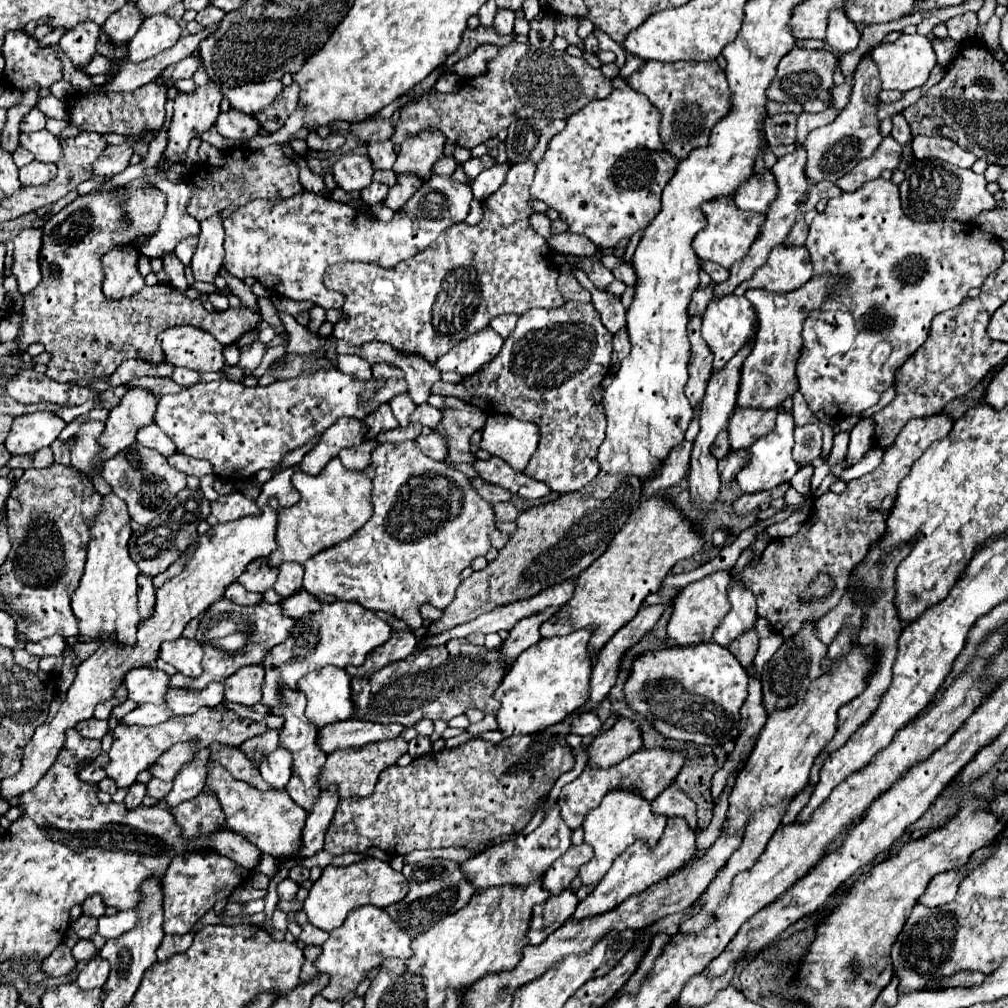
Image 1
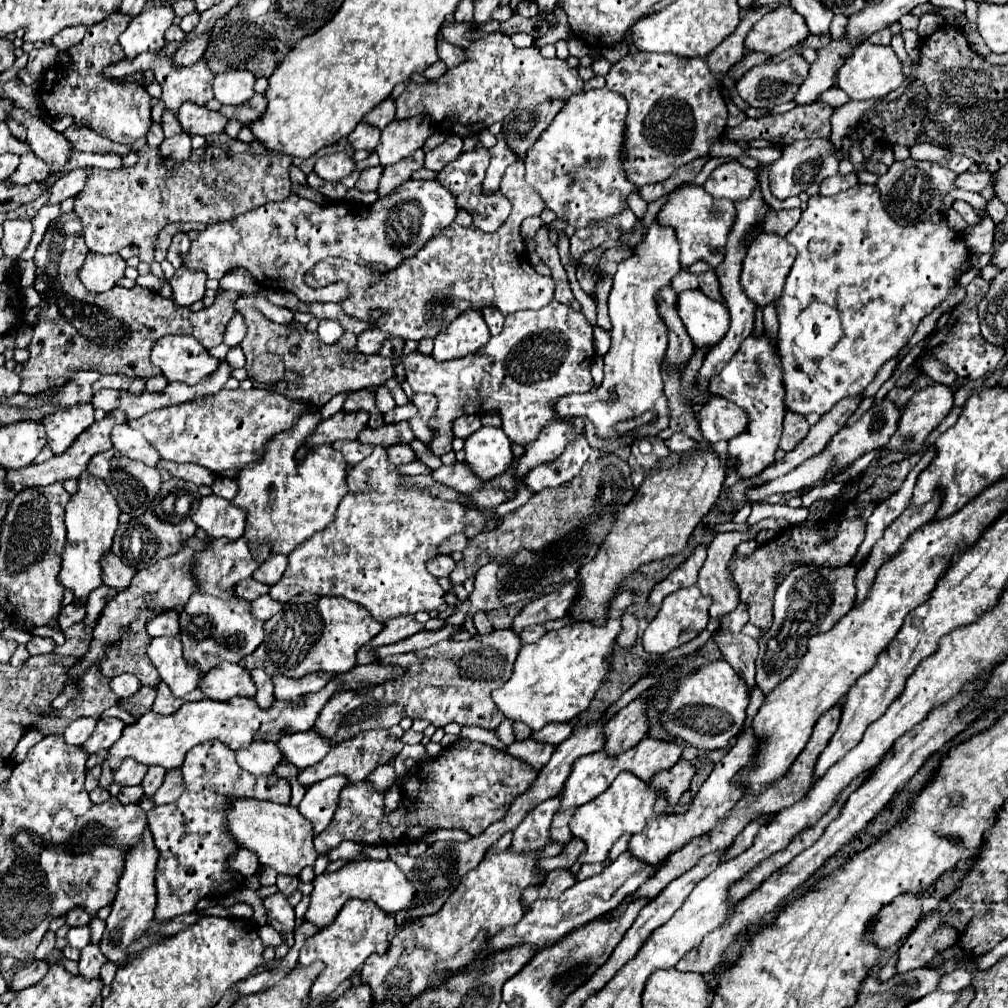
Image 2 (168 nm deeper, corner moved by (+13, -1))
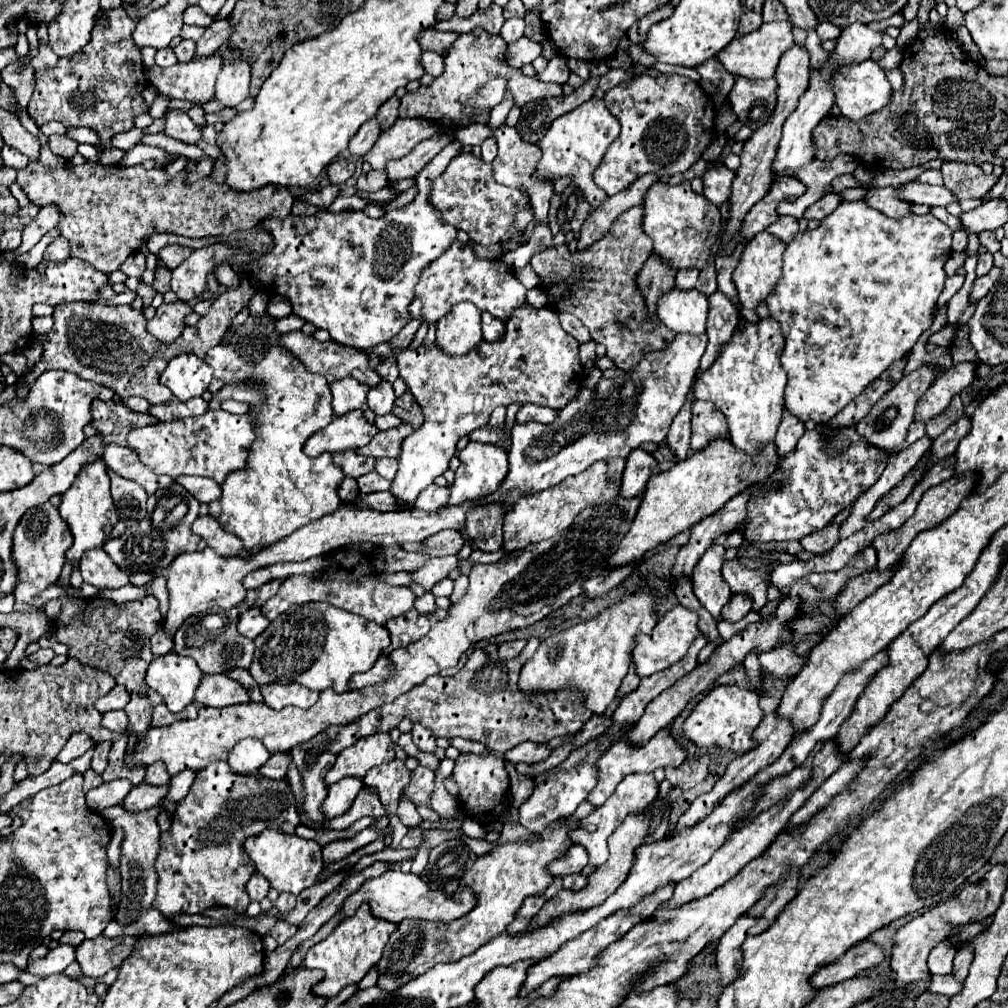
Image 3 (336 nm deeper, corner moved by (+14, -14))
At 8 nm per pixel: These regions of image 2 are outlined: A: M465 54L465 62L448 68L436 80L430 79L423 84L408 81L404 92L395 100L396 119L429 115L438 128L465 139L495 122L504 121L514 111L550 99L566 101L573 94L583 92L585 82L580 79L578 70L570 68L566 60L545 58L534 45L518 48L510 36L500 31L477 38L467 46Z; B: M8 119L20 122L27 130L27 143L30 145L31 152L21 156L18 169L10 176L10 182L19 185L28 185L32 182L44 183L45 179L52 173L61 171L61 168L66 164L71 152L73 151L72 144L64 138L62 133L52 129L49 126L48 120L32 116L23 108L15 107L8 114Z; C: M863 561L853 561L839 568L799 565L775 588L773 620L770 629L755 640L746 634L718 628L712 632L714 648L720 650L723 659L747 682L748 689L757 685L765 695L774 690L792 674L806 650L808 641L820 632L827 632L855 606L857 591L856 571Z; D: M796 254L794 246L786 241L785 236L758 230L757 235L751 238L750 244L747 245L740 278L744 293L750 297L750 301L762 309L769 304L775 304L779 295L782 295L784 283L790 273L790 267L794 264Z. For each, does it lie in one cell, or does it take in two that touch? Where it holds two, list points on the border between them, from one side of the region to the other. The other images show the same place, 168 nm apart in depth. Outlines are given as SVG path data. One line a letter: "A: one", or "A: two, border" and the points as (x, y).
A: one
B: two, border (31, 152), (46, 161), (51, 167), (52, 172)
C: two, border (757, 640), (758, 651), (754, 660), (755, 684)
D: one

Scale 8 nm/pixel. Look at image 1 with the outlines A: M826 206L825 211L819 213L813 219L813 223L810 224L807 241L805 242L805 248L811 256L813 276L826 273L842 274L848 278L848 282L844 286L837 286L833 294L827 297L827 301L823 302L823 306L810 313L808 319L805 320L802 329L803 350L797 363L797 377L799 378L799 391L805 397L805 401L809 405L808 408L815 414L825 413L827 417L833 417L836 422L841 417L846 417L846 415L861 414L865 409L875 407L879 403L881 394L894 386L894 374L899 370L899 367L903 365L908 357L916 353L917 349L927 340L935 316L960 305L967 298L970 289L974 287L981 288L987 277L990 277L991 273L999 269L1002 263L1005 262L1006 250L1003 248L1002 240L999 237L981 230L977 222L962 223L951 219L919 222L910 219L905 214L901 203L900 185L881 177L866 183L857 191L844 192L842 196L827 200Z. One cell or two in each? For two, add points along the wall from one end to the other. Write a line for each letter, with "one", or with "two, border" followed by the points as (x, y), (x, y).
A: one

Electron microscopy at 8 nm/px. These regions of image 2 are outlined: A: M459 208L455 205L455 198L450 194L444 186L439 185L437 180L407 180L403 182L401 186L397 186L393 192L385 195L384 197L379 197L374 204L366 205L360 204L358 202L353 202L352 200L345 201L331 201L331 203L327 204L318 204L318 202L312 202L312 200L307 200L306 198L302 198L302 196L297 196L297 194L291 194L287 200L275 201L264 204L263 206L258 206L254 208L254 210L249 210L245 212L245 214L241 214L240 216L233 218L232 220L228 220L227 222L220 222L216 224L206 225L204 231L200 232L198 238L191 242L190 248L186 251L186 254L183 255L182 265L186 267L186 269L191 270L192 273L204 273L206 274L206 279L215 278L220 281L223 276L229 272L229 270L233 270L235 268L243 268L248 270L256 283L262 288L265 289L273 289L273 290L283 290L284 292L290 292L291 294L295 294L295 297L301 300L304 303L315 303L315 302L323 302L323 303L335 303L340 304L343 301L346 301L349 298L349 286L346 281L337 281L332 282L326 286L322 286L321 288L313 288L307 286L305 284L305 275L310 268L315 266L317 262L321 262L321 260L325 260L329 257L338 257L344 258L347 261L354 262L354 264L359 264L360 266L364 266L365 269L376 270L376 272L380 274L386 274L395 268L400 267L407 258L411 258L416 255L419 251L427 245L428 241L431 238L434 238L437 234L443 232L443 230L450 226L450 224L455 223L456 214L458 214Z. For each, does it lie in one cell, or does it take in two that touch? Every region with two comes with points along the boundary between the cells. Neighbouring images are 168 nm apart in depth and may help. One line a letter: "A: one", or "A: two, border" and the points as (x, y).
A: one

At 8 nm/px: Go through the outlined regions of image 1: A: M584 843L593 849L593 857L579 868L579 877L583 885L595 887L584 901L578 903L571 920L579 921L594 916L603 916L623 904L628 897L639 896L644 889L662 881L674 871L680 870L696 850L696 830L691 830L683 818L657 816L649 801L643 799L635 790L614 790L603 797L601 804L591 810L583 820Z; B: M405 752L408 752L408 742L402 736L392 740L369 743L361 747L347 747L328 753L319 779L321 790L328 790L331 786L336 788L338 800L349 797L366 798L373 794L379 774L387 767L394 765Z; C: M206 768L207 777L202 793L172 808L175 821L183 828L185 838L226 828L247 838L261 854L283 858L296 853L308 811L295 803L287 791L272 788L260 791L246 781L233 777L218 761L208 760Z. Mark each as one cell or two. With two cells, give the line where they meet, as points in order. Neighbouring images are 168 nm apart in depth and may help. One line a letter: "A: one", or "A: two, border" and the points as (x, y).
A: two, border (668, 820), (652, 848), (637, 840), (610, 865), (602, 879), (594, 886)
B: one
C: two, border (202, 793), (210, 793), (218, 801), (220, 811), (223, 814), (223, 823), (226, 827)

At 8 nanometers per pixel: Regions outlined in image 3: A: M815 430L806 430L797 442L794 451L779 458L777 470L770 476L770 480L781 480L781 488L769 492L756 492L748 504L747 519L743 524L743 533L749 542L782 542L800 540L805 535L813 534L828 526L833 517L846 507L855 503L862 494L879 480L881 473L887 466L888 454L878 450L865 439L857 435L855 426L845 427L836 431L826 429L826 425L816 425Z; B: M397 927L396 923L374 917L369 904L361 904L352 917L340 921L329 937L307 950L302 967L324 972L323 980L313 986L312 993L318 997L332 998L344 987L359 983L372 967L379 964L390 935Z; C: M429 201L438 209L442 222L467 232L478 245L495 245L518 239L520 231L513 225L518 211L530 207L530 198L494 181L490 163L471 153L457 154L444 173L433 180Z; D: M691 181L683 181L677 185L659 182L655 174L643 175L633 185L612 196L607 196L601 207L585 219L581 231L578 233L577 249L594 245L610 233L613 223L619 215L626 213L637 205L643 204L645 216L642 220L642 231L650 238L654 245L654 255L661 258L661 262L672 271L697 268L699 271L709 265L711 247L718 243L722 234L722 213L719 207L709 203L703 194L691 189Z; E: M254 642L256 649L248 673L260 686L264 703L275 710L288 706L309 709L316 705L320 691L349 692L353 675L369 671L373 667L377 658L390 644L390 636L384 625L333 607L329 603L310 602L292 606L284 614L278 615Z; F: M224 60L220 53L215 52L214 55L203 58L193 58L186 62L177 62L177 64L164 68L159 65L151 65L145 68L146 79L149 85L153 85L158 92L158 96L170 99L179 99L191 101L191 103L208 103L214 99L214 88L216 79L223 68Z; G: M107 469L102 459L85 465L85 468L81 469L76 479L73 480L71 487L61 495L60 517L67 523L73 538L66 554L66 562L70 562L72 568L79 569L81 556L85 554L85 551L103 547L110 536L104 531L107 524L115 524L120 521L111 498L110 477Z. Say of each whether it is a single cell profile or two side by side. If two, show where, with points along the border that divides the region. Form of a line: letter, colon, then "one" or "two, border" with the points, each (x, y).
A: one
B: one
C: one
D: two, border (658, 182), (655, 182), (646, 191), (642, 203)
E: two, border (260, 686), (269, 682), (285, 684), (296, 682), (309, 689), (319, 691)
F: one
G: one

